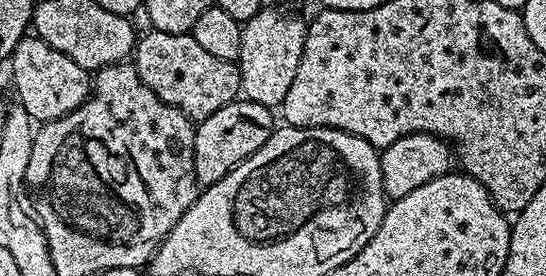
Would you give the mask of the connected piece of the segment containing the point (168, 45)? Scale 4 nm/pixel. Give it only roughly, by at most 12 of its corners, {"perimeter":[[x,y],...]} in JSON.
{"perimeter":[[147,30],[132,62],[144,85],[189,119],[242,90],[235,61],[188,33]]}

